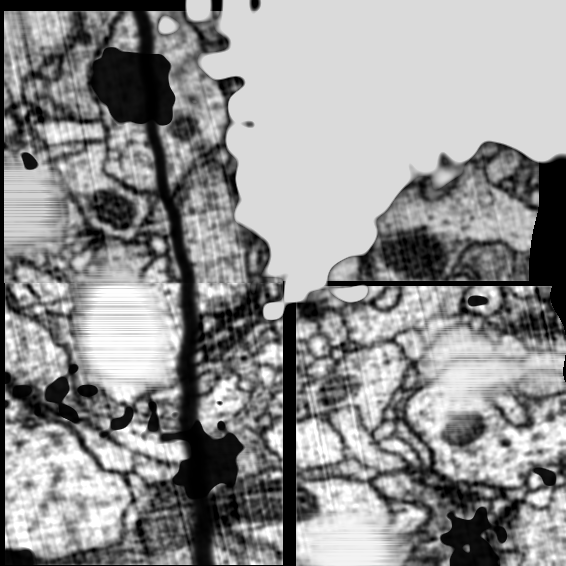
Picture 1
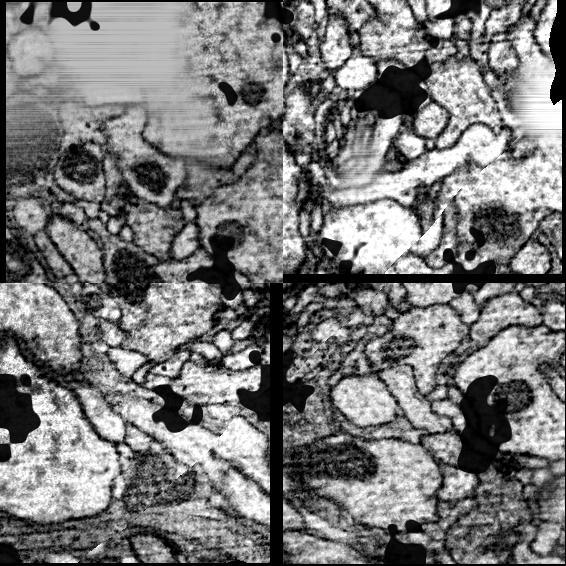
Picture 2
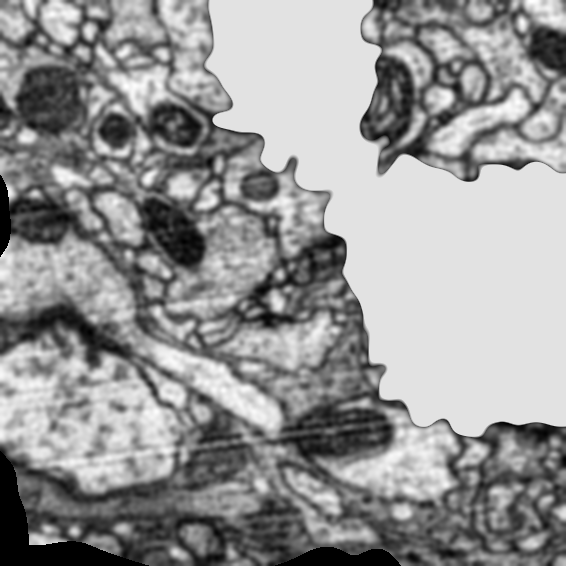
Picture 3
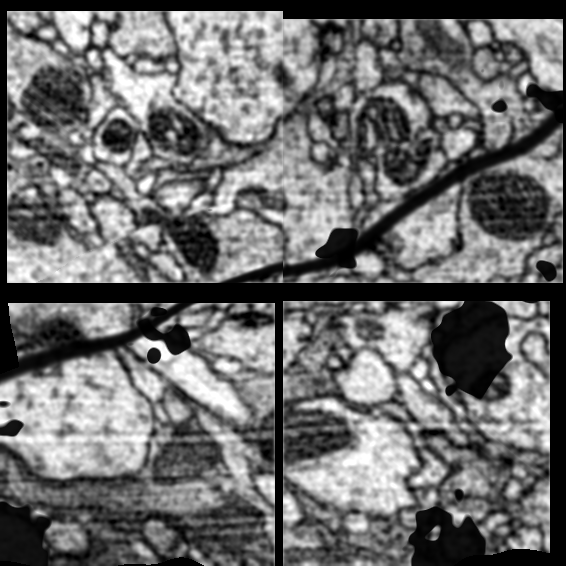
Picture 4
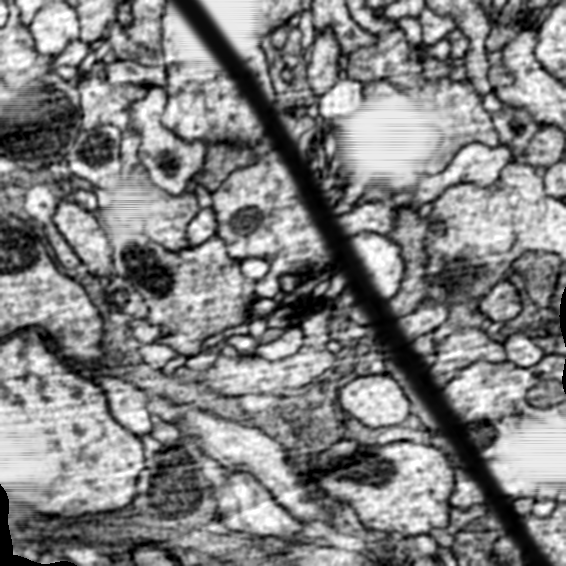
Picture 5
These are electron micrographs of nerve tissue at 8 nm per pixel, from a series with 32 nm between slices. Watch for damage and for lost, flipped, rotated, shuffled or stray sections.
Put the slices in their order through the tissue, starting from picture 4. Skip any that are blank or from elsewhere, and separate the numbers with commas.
4, 3, 1, 2, 5

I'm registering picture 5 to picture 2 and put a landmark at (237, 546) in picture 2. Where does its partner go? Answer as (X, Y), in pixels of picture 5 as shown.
(244, 560)

